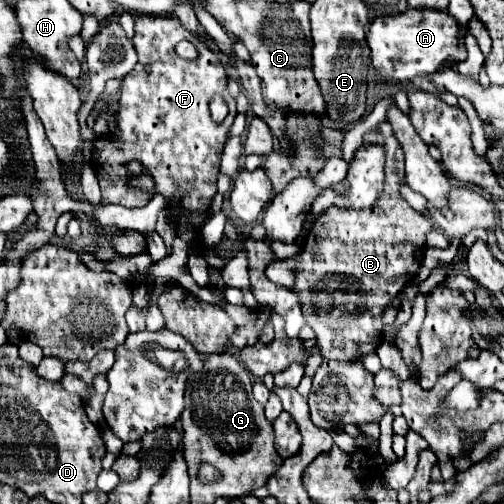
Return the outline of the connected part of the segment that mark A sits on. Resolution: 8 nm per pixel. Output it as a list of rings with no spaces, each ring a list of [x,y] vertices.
[[[408,9],[390,17],[376,17],[366,33],[370,47],[370,61],[374,69],[388,81],[410,81],[414,75],[430,75],[450,57],[450,61],[464,61],[466,49],[458,35],[458,23],[446,11]]]

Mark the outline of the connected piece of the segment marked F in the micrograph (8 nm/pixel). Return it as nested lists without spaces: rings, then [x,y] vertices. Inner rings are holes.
[[[140,15],[136,19],[136,35],[132,39],[134,49],[138,53],[138,65],[122,79],[122,95],[118,101],[118,133],[108,137],[100,137],[100,141],[94,147],[94,163],[102,169],[100,171],[100,187],[102,187],[102,199],[104,203],[118,203],[124,207],[142,207],[150,201],[150,195],[138,189],[126,187],[126,175],[130,175],[122,165],[130,159],[138,159],[148,173],[156,179],[156,193],[162,193],[168,201],[170,217],[178,225],[186,223],[200,223],[206,221],[206,211],[210,209],[212,195],[216,193],[216,179],[218,179],[218,167],[220,157],[218,151],[222,149],[228,129],[236,117],[236,101],[228,93],[228,75],[220,63],[220,59],[198,39],[198,35],[186,31],[176,17],[158,17],[158,15]],[[182,39],[188,39],[196,45],[198,57],[196,59],[182,59],[176,55],[174,45]],[[214,95],[222,95],[228,103],[228,115],[222,123],[214,123],[210,117],[210,99]],[[114,141],[122,143],[120,147],[114,147]]]

